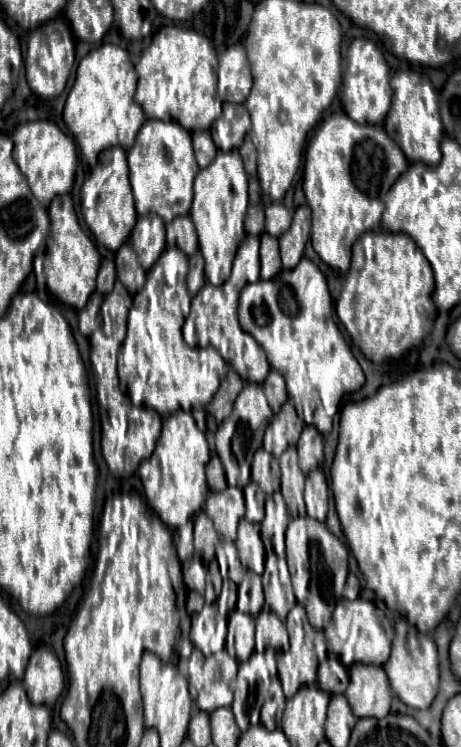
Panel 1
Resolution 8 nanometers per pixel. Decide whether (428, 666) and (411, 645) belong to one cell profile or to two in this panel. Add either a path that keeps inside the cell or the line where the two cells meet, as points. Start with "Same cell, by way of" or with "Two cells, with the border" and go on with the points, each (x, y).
Same cell, by way of (418, 657)

